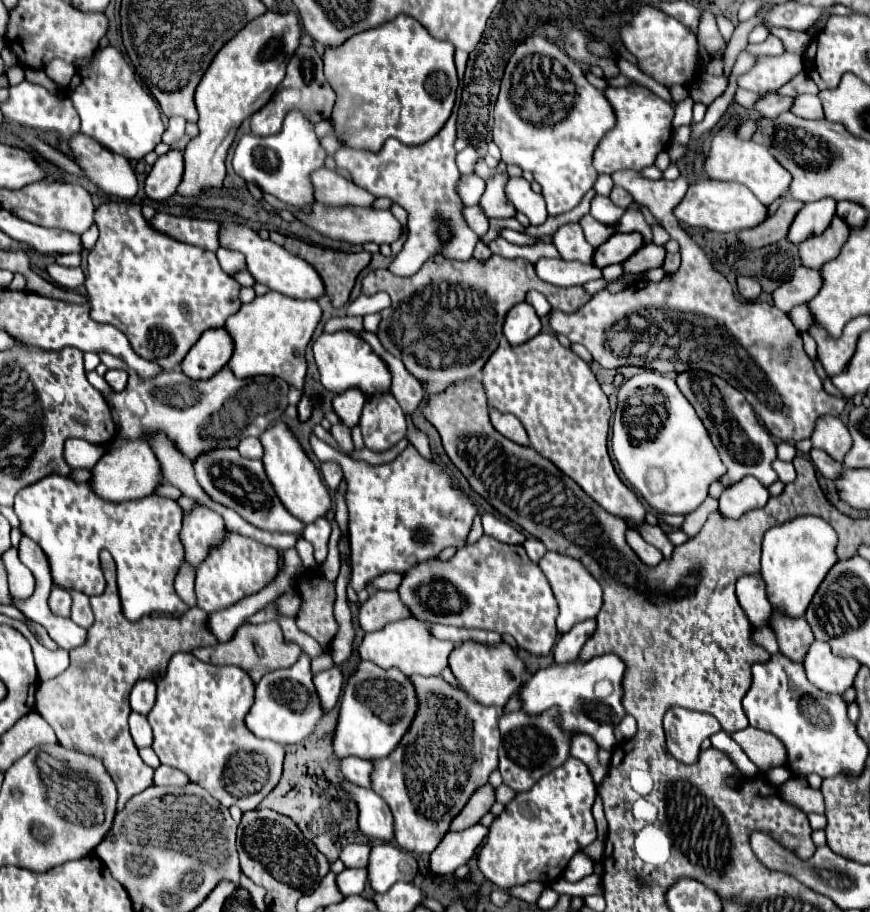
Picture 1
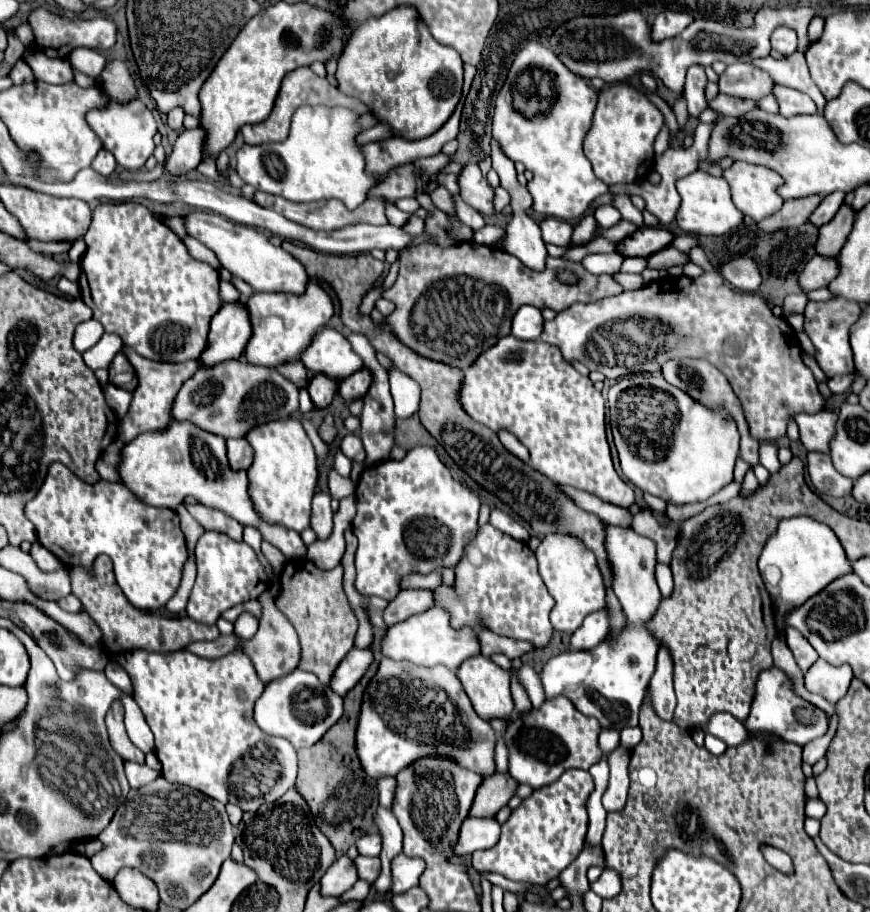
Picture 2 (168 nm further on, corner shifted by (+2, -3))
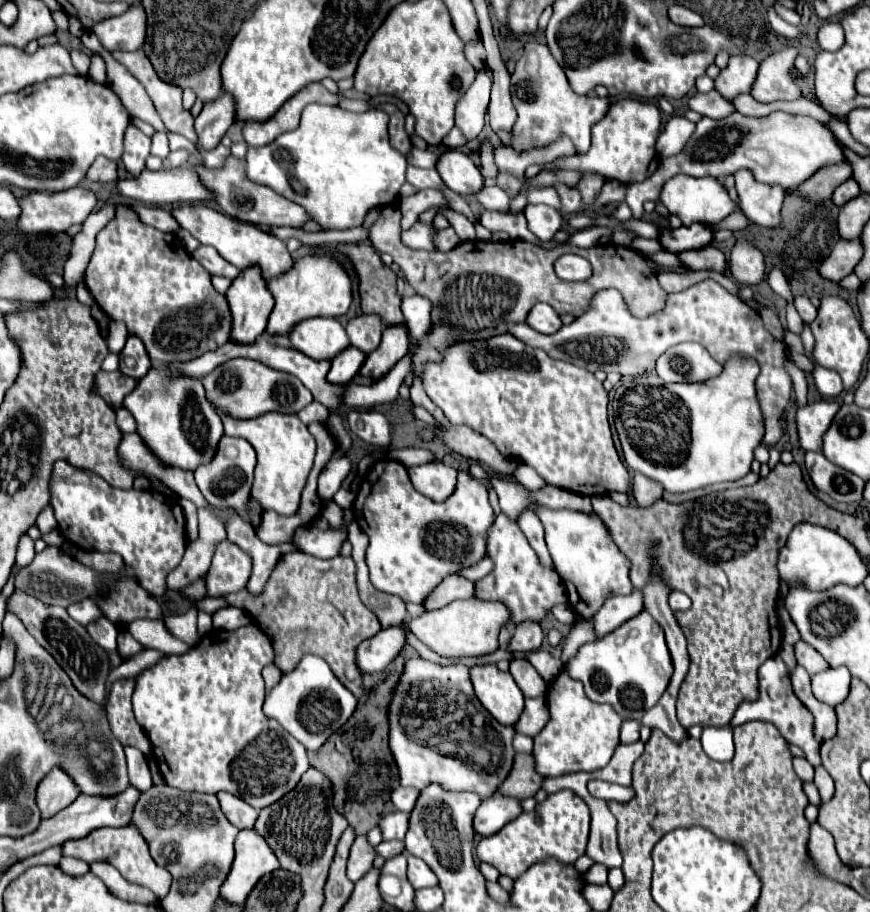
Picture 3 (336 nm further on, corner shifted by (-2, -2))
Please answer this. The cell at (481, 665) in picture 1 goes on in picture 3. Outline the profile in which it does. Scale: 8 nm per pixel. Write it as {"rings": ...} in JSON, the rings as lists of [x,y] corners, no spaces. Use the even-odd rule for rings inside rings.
{"rings":[[[480,664],[470,668],[470,678],[482,706],[498,722],[512,726],[524,708],[524,696],[510,672],[498,670],[496,664]]]}

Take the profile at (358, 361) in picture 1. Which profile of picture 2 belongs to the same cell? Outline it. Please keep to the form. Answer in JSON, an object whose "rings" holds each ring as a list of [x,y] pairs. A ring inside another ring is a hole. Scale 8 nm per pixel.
{"rings":[[[324,327],[314,335],[312,343],[302,351],[300,361],[306,365],[306,369],[326,373],[338,381],[362,369],[364,365],[362,359],[352,351],[348,339],[330,327]]]}

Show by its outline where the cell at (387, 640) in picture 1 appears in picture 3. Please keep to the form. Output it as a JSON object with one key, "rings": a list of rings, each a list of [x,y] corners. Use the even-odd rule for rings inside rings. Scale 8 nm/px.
{"rings":[[[476,598],[454,600],[440,610],[430,610],[410,620],[408,628],[412,634],[432,648],[438,656],[444,658],[468,658],[468,656],[486,656],[498,650],[498,632],[500,626],[508,622],[508,610],[500,602],[482,602]]]}

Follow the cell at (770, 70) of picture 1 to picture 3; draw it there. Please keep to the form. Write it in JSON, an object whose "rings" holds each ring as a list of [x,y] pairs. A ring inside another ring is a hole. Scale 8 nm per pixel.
{"rings":[[[730,56],[730,62],[724,70],[720,70],[720,76],[714,80],[716,90],[734,100],[738,94],[750,94],[756,76],[758,76],[760,62],[752,56]]]}

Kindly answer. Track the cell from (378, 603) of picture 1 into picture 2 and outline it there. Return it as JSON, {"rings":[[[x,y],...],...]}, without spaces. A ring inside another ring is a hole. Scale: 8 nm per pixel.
{"rings":[[[404,589],[386,607],[384,621],[388,625],[396,625],[400,621],[410,619],[412,615],[418,615],[418,613],[430,609],[430,607],[434,607],[434,591],[428,591],[428,589]]]}

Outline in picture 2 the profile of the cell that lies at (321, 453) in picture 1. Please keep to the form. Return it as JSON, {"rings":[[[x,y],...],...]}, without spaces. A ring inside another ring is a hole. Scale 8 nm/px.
{"rings":[[[414,447],[402,461],[386,459],[364,467],[356,485],[356,517],[352,531],[358,537],[356,589],[362,595],[378,595],[392,601],[400,591],[400,581],[412,573],[430,573],[444,567],[454,569],[462,559],[468,539],[478,533],[480,497],[456,481],[432,447]]]}

